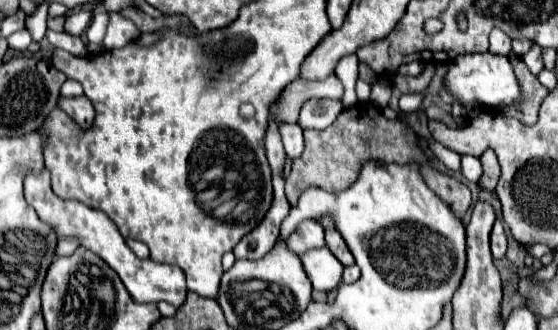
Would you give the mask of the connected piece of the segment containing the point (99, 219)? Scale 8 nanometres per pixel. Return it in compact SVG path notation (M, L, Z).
M43 168L37 174L27 174L25 176L25 198L29 198L29 204L35 208L37 216L41 222L49 224L57 238L77 238L81 246L97 254L101 260L113 268L129 294L133 296L135 302L169 302L175 308L181 306L181 300L185 300L187 286L185 286L185 276L181 274L181 268L169 266L169 264L157 264L153 260L139 260L131 248L127 246L125 238L121 238L115 222L101 210L89 208L83 202L77 200L63 200L51 190L51 180L49 180L49 170Z

